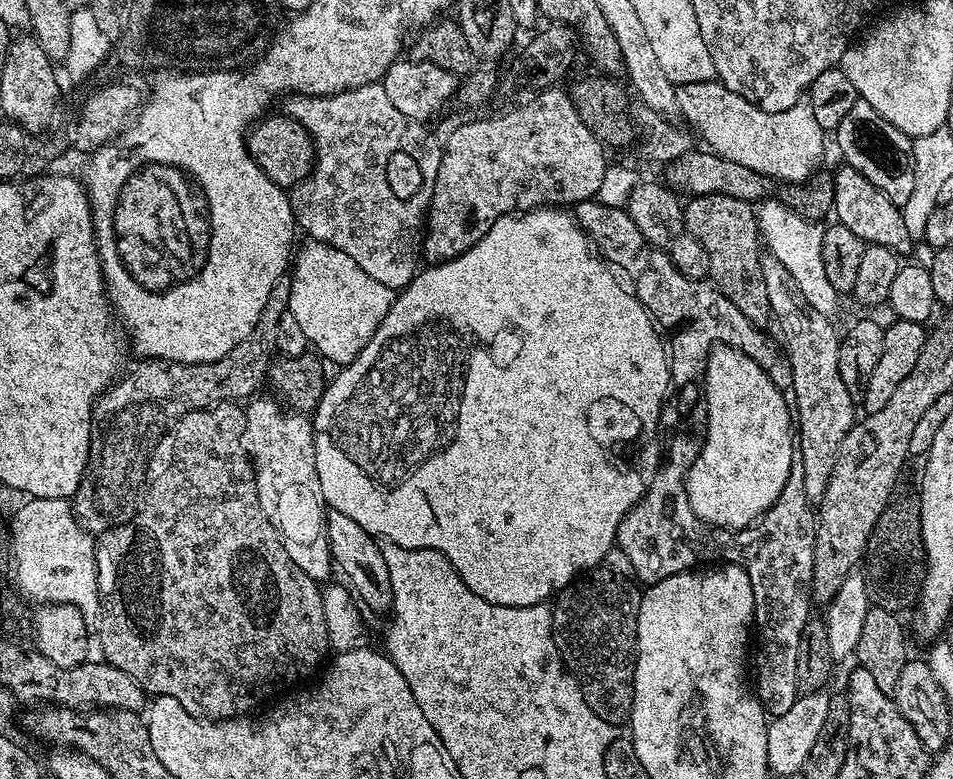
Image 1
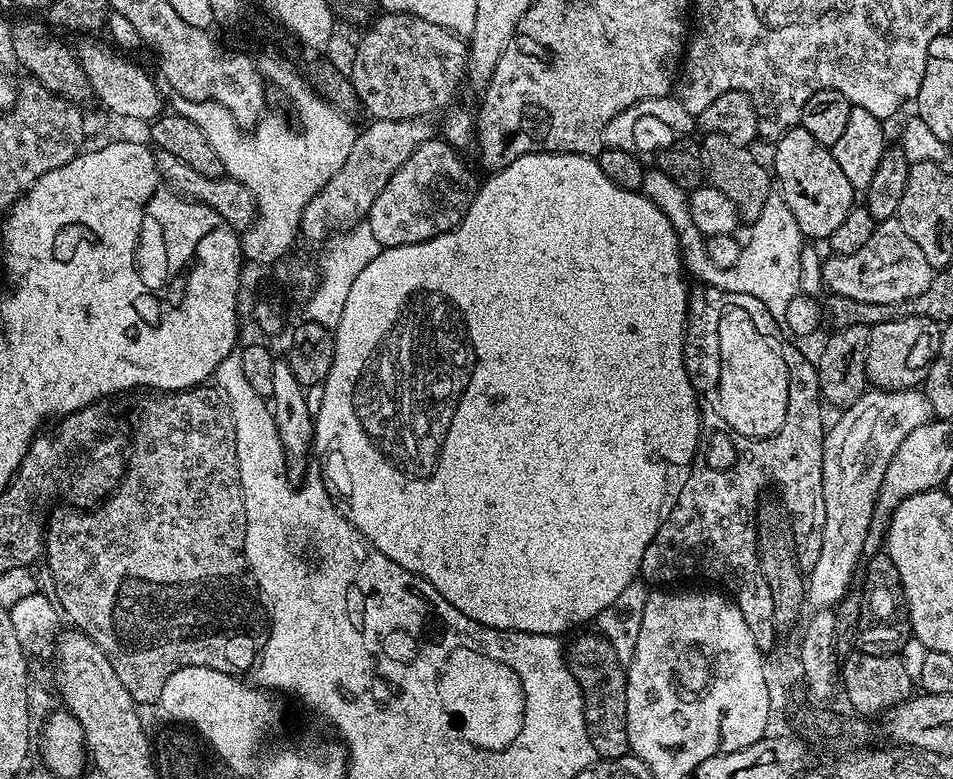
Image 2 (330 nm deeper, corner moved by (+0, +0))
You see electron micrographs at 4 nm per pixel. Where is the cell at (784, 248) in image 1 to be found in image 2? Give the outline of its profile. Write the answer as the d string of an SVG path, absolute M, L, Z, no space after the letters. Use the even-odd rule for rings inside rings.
M778 194L769 196L766 206L762 206L762 214L758 214L758 218L751 221L750 228L752 233L749 234L748 240L746 236L738 262L734 262L736 272L730 272L727 268L723 268L722 272L700 272L699 283L709 288L720 288L723 292L758 298L758 302L762 302L762 306L766 306L766 310L772 315L773 321L783 321L790 300L801 291L800 251L803 250L804 244L806 245L806 237L802 234L798 222L794 222L794 214L790 214L790 206L786 206L786 202Z

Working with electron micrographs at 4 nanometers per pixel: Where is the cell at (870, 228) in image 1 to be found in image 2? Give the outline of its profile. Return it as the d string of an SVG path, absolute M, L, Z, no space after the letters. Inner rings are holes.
M797 126L788 129L775 141L774 148L776 153L772 156L770 168L778 185L778 195L784 199L786 206L790 206L790 214L794 214L794 222L798 222L804 237L809 241L827 241L834 230L842 226L846 214L850 214L854 206L850 178L846 178L838 162L834 162L831 147L818 142L818 138L805 128Z

